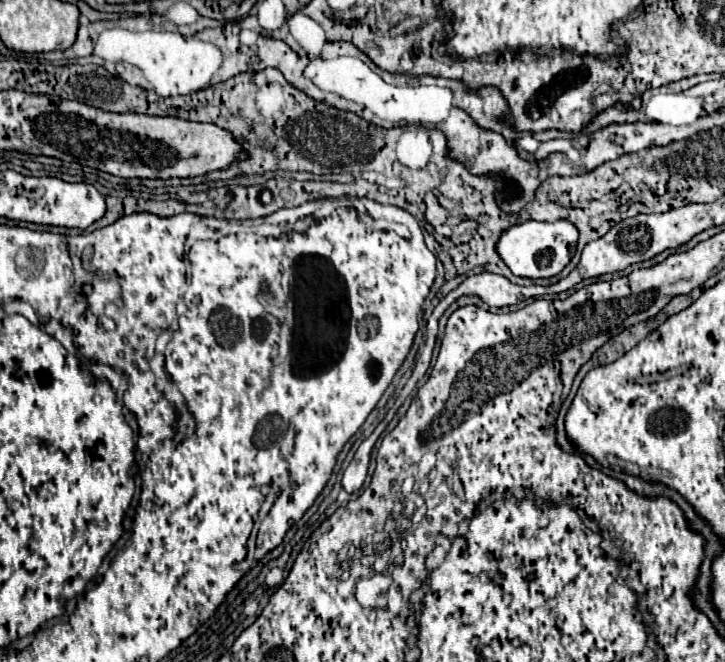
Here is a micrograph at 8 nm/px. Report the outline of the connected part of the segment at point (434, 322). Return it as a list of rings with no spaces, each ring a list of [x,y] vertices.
[[[482,273],[482,275],[470,275],[470,277],[466,277],[466,281],[460,283],[454,291],[450,291],[436,305],[436,309],[430,315],[428,325],[426,325],[426,345],[422,347],[417,362],[422,362],[430,367],[440,317],[462,295],[476,295],[486,305],[490,305],[490,307],[506,307],[506,305],[516,305],[516,303],[528,299],[528,287],[512,285],[508,279],[498,277],[494,273]]]

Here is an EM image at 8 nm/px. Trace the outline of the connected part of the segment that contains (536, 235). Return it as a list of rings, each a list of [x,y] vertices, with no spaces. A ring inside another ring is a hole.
[[[530,219],[506,229],[506,233],[502,233],[502,237],[498,239],[496,251],[514,275],[540,279],[558,275],[570,263],[576,249],[576,241],[578,241],[578,229],[570,221],[560,219],[554,223],[542,223]]]

